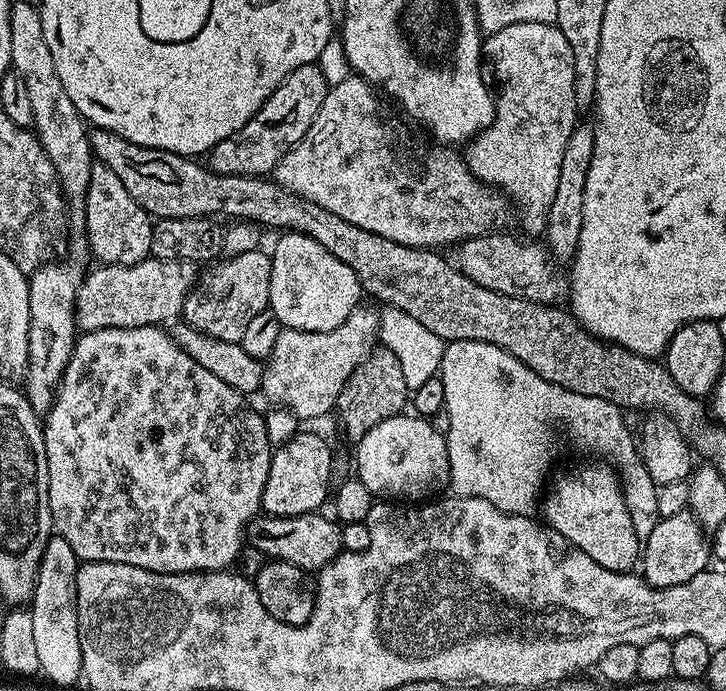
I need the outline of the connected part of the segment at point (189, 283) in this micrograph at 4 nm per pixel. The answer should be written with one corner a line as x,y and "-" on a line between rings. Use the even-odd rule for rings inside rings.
147,258
134,265
105,264
94,268
85,275
76,295
76,326
81,333
103,328
164,326
179,321
188,291
198,280
197,265
191,260

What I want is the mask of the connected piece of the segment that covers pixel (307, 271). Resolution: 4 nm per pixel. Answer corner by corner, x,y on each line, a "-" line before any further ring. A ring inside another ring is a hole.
284,232
281,240
270,248
272,265
270,266
270,298
268,308
278,318
278,322
285,328
306,330
307,332
329,332
338,330
350,318
353,310
361,307
362,289
354,270
346,266
346,262
338,262
326,246
320,246
302,232

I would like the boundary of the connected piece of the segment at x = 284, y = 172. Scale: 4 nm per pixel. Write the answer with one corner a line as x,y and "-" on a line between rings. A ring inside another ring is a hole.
355,74
349,75
344,82
329,87
326,102
322,102
322,110
318,110
318,118
314,118
310,130
306,130
302,142
293,146
282,158
282,162
278,162
274,173
276,183
302,198
310,198
310,202
318,202
318,206
326,206
326,210
334,210
334,214
338,214
338,218
346,218
346,222
354,222
354,226
362,226
362,230
370,230
382,238
390,238
394,242
405,244
411,248
436,250
441,247
439,244
456,246
461,240
468,240
472,236
487,236
493,229
507,229
504,227
507,226
508,219
511,216
513,219
514,216
508,197
503,192
476,179
467,164
464,163
463,155
459,151
448,146
433,146
427,139
424,141
412,136
411,130
407,128
409,125
407,123
399,124
394,117
388,116
387,110
380,105
379,99
381,100
381,97
378,95
377,89

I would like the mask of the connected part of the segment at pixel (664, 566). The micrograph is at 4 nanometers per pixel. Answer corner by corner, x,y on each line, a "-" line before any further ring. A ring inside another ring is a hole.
691,511
660,517
650,538
642,541
642,579
652,588
682,586
709,567
710,540

